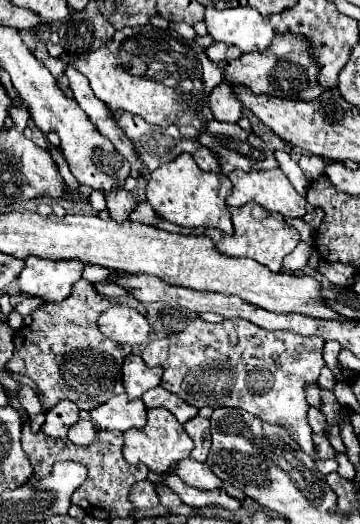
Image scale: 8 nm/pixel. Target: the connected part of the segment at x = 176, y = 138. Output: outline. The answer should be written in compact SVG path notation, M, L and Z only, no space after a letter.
M112 111L112 119L114 119L114 123L124 131L124 135L132 141L134 151L136 151L136 155L140 157L140 163L142 163L148 171L154 171L154 169L158 169L160 165L174 161L180 153L190 153L190 155L194 157L194 161L198 163L200 169L212 171L212 173L220 173L220 171L218 171L218 165L216 165L216 157L212 157L212 153L208 153L208 149L204 149L202 145L196 145L194 139L182 137L180 131L176 129L176 125L168 125L168 127L152 125L152 123L144 121L142 117L130 115L130 113L126 113L126 111Z

